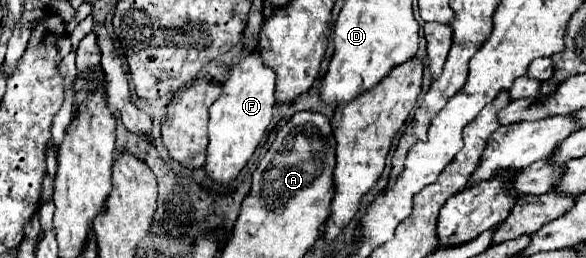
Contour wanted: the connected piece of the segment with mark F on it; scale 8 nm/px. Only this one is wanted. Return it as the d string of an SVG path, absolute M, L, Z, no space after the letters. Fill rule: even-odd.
M256 51L242 57L230 71L226 83L222 83L220 97L210 107L210 123L208 123L208 159L206 159L206 173L210 179L218 183L230 183L238 177L240 169L248 163L254 149L258 147L266 127L272 121L272 107L274 99L274 85L276 75L270 67L262 63Z

